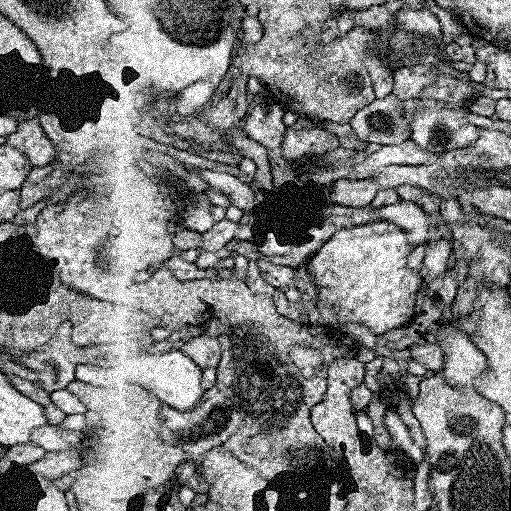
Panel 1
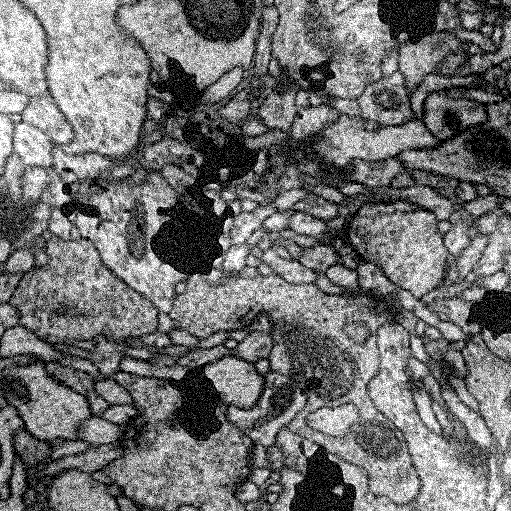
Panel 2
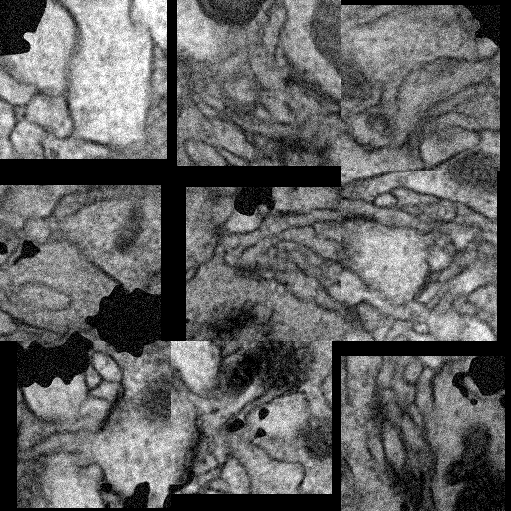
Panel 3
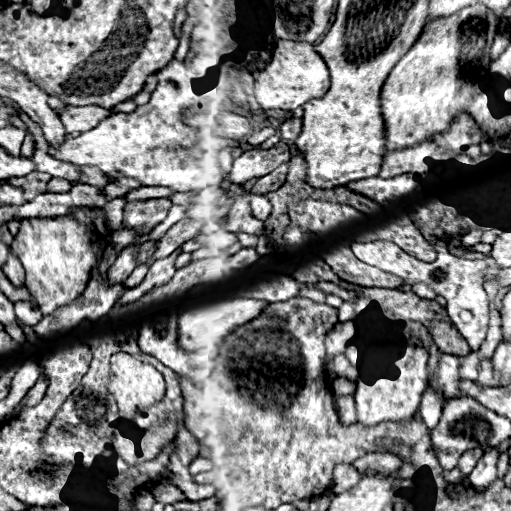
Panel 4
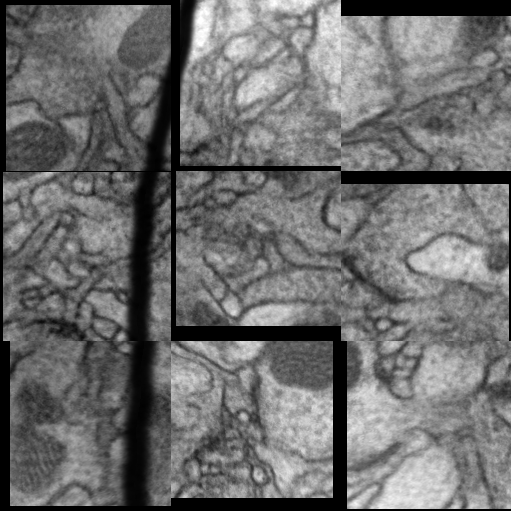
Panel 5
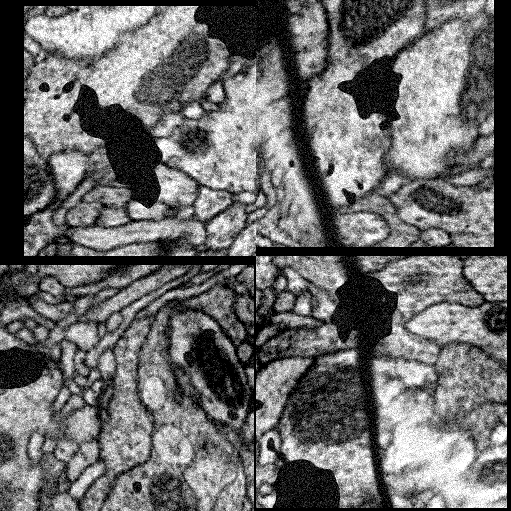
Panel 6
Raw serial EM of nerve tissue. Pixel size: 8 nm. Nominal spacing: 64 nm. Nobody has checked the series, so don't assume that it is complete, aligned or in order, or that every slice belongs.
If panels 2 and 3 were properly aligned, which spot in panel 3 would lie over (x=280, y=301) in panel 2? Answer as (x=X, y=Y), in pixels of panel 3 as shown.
(x=275, y=311)

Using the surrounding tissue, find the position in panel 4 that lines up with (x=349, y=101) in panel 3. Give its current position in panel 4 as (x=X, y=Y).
(x=94, y=96)

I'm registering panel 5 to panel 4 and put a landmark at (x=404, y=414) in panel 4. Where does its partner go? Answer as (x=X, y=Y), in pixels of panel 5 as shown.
(x=471, y=382)

